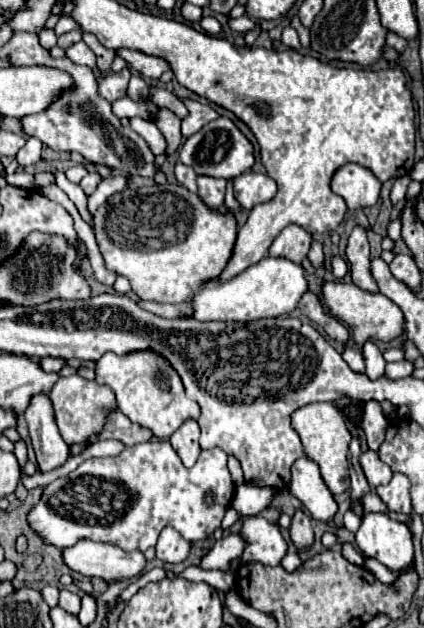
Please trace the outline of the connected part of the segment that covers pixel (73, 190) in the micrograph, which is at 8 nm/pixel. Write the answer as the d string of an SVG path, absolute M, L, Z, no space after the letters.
M57 171L55 173L55 183L69 195L69 199L77 205L77 209L79 209L79 213L81 213L81 217L87 221L87 223L91 223L91 219L93 219L93 215L87 211L87 197L83 195L83 191L81 191L81 187L79 185L75 185L75 183L71 183L67 177L65 177L65 173L63 171Z

